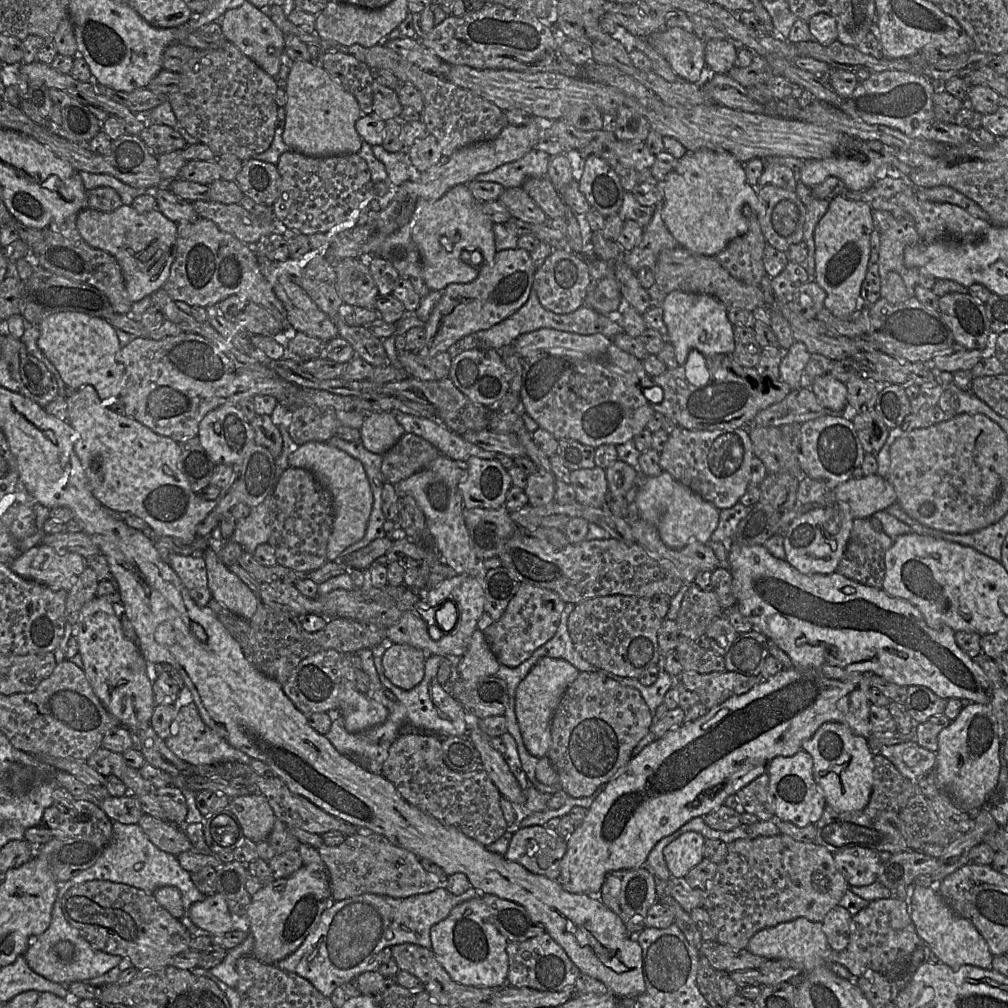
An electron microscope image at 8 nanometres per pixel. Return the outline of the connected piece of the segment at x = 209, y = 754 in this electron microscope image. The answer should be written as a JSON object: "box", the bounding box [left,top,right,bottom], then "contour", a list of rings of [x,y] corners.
{"box":[164,703,252,765],"contour":[[[191,703],[180,708],[177,718],[179,731],[164,740],[165,745],[181,760],[192,765],[203,765],[212,763],[240,762],[250,765],[252,758],[231,746],[216,731],[211,729],[202,720],[198,711],[191,706]]]}

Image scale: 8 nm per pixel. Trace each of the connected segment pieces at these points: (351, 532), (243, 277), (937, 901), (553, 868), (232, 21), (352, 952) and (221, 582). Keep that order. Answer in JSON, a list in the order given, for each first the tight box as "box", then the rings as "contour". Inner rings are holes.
[{"box":[288,442,372,561],"contour":[[[308,442],[288,456],[293,468],[305,469],[325,486],[332,496],[334,520],[327,545],[327,560],[334,561],[349,546],[363,539],[372,508],[370,485],[361,462],[327,442]]]},{"box":[164,218,293,334],"contour":[[[205,218],[178,224],[176,258],[164,290],[173,301],[203,308],[216,306],[229,296],[240,295],[266,308],[283,325],[285,332],[289,334],[293,331],[288,325],[282,302],[261,272],[254,248],[220,230],[215,223]]]},{"box":[908,886,994,968],"contour":[[[908,886],[908,906],[916,932],[921,938],[922,946],[930,948],[941,963],[953,968],[962,965],[974,965],[980,968],[991,968],[994,955],[987,942],[975,926],[965,918],[957,915],[942,899],[937,888]]]},{"box":[503,825,567,880],"contour":[[[534,825],[517,829],[503,856],[534,874],[558,880],[566,850],[567,839],[543,826]]]},{"box":[219,1,286,78],"contour":[[[245,1],[238,8],[228,9],[219,23],[227,41],[234,44],[269,76],[275,78],[278,75],[281,64],[286,60],[284,54],[285,34],[265,12]]]},{"box":[274,885,478,997],"contour":[[[440,885],[430,893],[403,899],[365,893],[332,901],[315,930],[293,953],[274,965],[299,975],[322,995],[330,997],[337,987],[353,981],[361,973],[378,971],[377,955],[386,947],[410,943],[431,949],[431,927],[445,919],[454,907],[478,895],[473,887],[455,895]]]},{"box":[202,548,260,618],"contour":[[[208,548],[202,558],[206,564],[212,599],[239,617],[252,618],[260,605],[257,594],[220,561],[217,549]]]}]

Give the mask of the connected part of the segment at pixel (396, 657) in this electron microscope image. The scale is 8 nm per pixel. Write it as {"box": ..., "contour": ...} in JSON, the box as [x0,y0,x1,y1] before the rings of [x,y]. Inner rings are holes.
{"box":[383,642,427,690],"contour":[[[387,642],[383,673],[395,686],[411,690],[424,678],[426,658],[427,654],[415,647]]]}

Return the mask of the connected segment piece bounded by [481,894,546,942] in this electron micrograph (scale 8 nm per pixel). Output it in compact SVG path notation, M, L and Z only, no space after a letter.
M492 894L481 897L493 924L508 942L524 942L546 933L545 928L534 922L523 906Z

